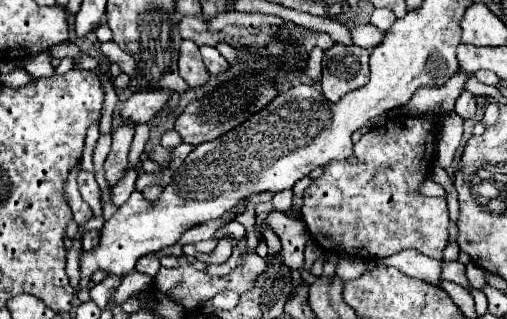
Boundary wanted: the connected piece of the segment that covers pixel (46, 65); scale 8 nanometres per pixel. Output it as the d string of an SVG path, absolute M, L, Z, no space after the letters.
M47 52L28 56L26 59L28 60L25 61L25 70L34 81L41 77L49 77L55 73L55 69L50 64L51 56Z

